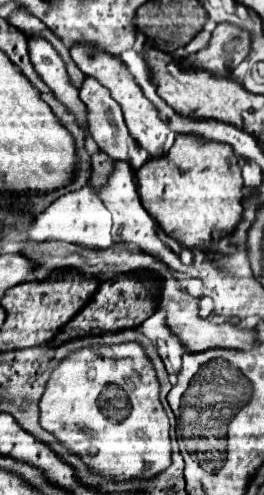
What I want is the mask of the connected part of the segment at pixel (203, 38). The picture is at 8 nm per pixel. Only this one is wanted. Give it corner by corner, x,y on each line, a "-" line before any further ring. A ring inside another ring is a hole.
202,30
202,32
200,32
200,34
198,34
198,36
184,48
184,52
186,52
186,54
196,54
196,52
200,52
202,48
208,46
210,36
212,36
212,34
210,34
208,30

